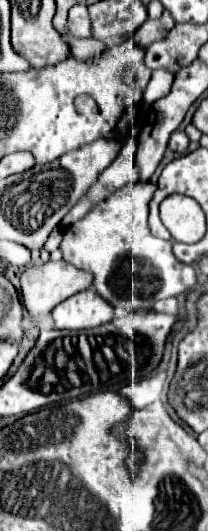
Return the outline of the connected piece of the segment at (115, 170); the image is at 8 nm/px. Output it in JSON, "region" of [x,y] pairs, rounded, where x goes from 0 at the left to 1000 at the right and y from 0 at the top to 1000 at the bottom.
{"region":[[[630,258],[572,296],[476,330],[466,345],[447,348],[447,356],[409,367],[399,379],[380,379],[303,412],[303,424],[341,424],[361,416],[380,416],[457,382],[495,379],[505,371],[524,371],[534,363],[553,363],[572,352],[611,348],[611,345],[649,345],[668,341],[668,315],[659,315],[659,262]]]}

